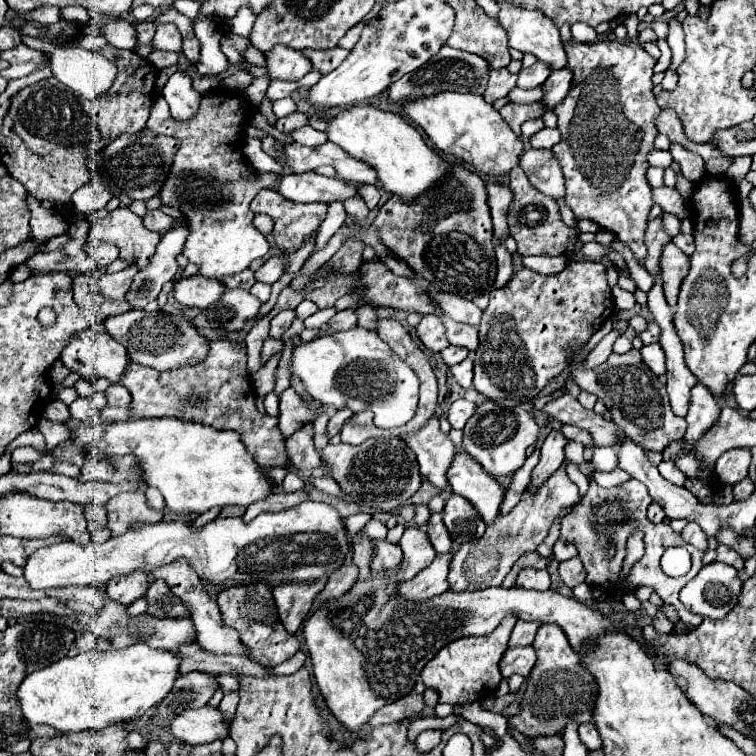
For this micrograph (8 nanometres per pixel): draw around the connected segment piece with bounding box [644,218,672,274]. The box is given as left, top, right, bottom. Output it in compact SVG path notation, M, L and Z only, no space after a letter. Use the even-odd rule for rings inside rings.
M662 218L650 220L648 222L648 230L646 230L646 248L648 248L648 256L646 256L646 270L650 274L658 272L658 262L660 262L660 254L664 244L668 244L672 238L668 236L668 232L662 226Z

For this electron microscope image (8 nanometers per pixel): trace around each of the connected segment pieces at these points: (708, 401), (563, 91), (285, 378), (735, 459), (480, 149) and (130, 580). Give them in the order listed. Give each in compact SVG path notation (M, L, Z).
M696 384L692 386L692 402L688 404L688 430L684 440L698 440L718 418L720 414L720 404L718 400L702 386Z
M562 68L562 70L556 70L548 76L548 80L544 82L542 90L544 90L544 96L540 102L544 102L546 110L554 110L568 94L568 88L570 88L570 82L572 82L572 72L568 68Z
M286 346L286 350L282 352L282 358L278 362L278 368L276 368L276 382L274 382L274 394L282 394L284 388L290 386L290 374L288 374L288 358L292 354L292 346Z
M738 448L738 450L728 450L724 452L716 466L714 472L722 484L738 484L742 478L748 476L748 466L750 466L750 450Z
M442 92L414 102L404 102L404 110L412 118L412 122L428 134L430 142L438 150L470 164L482 176L506 176L510 170L520 166L520 154L524 152L522 140L478 94Z
M134 570L132 574L120 574L120 578L112 578L108 582L106 594L108 598L130 606L134 600L142 598L148 590L148 574L144 570Z

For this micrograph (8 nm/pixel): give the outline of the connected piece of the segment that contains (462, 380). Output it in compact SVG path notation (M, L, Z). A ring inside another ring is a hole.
M466 358L464 362L456 364L450 368L450 372L454 374L456 382L462 386L462 388L472 388L472 358Z

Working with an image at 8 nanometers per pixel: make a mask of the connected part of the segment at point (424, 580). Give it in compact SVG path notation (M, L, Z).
M438 554L436 560L422 572L418 572L412 580L400 582L396 586L396 596L402 600L414 600L414 602L424 602L434 596L440 596L442 592L448 590L448 562L452 558L450 554Z

